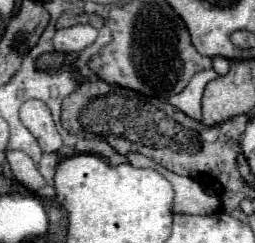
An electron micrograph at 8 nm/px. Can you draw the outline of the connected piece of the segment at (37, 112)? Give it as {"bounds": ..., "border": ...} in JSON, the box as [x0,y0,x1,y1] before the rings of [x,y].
{"bounds":[20,99,62,153],"border":[[[30,99],[20,107],[20,119],[38,139],[42,153],[58,153],[62,149],[62,137],[56,131],[50,109],[38,99]]]}

